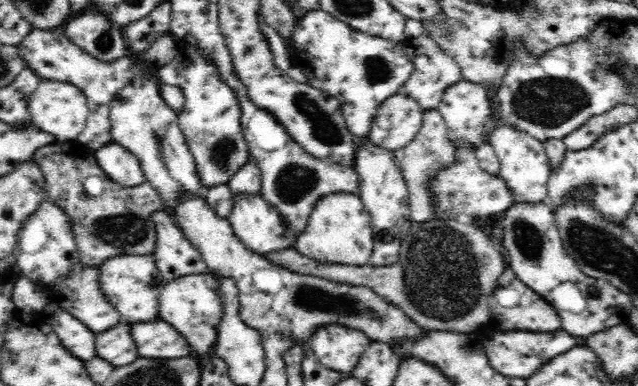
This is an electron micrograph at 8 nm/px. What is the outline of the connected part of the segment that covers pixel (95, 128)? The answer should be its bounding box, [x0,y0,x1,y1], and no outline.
[17,28,185,151]

